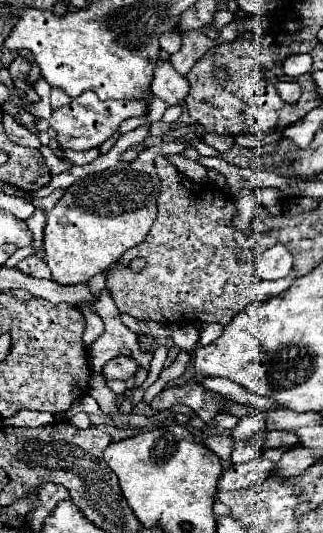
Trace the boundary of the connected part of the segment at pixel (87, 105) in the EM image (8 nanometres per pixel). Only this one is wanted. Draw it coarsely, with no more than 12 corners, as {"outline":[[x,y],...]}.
{"outline":[[85,92],[49,118],[57,142],[99,148],[119,124],[145,116],[147,98],[99,100]]}

